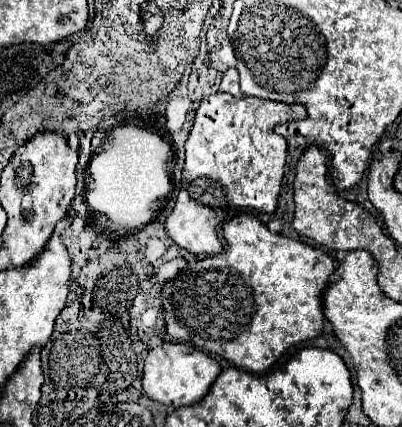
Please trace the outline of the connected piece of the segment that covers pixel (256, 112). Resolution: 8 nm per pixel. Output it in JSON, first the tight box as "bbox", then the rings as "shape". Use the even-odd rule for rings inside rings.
{"bbox":[165,92,289,256],"shape":[[[225,92],[207,96],[195,112],[195,122],[185,144],[185,168],[181,192],[165,230],[191,254],[211,256],[223,250],[217,230],[237,210],[273,212],[281,190],[287,158],[287,140],[275,134],[275,126],[289,120],[289,106],[263,98],[235,98]]]}

